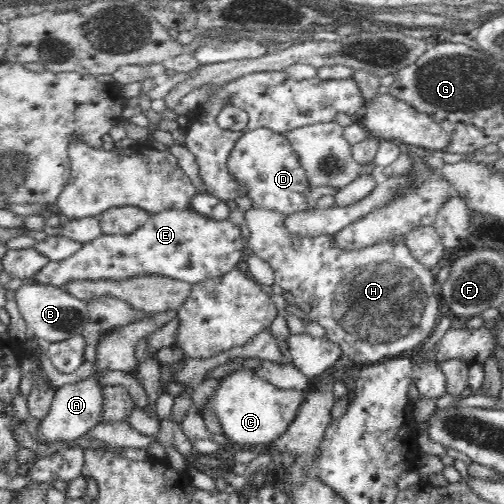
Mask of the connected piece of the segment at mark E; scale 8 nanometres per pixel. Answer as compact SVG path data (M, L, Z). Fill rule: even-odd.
M190 208L184 210L162 210L158 214L151 215L148 222L142 224L136 232L130 235L103 235L93 242L83 244L83 248L72 256L59 262L50 261L44 269L36 274L34 280L38 284L56 286L62 288L68 282L87 280L114 280L120 282L126 278L136 278L136 276L164 276L174 278L190 285L212 278L218 278L229 271L238 268L242 259L242 252L247 247L247 240L242 237L242 232L232 222L226 220L216 220L198 214Z

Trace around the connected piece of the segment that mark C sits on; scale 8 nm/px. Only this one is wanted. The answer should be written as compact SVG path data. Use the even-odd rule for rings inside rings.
M241 368L222 378L218 390L204 408L197 409L197 413L204 414L204 410L213 412L222 426L223 434L236 442L237 446L260 448L266 442L280 438L287 431L296 418L303 396L303 391L276 388L270 382L259 378L254 369Z

